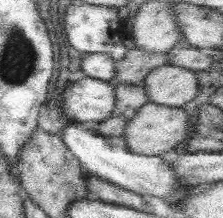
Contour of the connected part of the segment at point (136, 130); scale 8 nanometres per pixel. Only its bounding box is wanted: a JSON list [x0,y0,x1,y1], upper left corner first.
[94,102,187,156]

